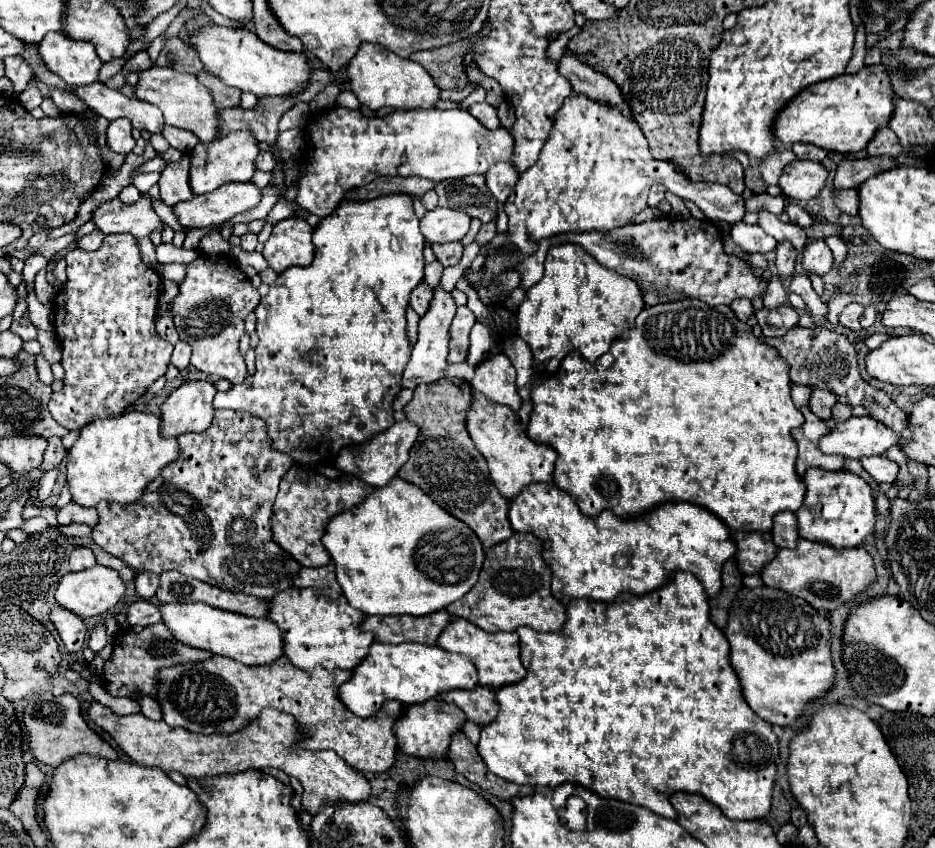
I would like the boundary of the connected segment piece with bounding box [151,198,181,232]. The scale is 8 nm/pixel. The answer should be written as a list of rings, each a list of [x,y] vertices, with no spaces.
[[[151,198],[151,206],[153,206],[153,210],[157,212],[157,216],[159,216],[163,222],[167,222],[175,232],[181,230],[181,224],[177,224],[177,218],[173,216],[173,210],[171,210],[167,204],[163,204],[161,200]]]

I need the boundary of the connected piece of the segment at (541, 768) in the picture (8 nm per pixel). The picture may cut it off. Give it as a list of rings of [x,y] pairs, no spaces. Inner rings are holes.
[[[677,572],[669,578],[669,582],[647,594],[631,594],[621,592],[613,602],[597,602],[597,600],[571,600],[567,604],[567,620],[559,632],[537,632],[529,626],[521,626],[515,630],[519,636],[523,666],[527,668],[527,676],[515,684],[507,684],[497,690],[499,714],[497,718],[481,728],[481,738],[477,742],[477,752],[483,758],[489,772],[497,774],[515,784],[529,786],[547,786],[555,788],[563,782],[575,782],[597,796],[609,796],[621,802],[629,802],[635,806],[649,808],[651,812],[677,818],[675,808],[669,804],[669,796],[677,790],[701,794],[705,800],[711,800],[727,818],[731,820],[757,820],[765,816],[771,808],[771,788],[775,782],[775,758],[779,756],[777,736],[771,730],[771,724],[759,718],[741,694],[739,680],[729,666],[729,642],[725,634],[717,630],[717,626],[709,620],[709,604],[707,596],[701,588],[701,582],[689,572]]]

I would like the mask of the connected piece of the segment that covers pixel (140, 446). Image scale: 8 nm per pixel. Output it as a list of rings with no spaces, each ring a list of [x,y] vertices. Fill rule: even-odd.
[[[125,412],[117,418],[107,420],[95,420],[93,424],[87,424],[81,428],[81,434],[73,448],[67,452],[67,484],[71,500],[79,506],[97,506],[101,500],[107,502],[119,502],[119,504],[131,504],[133,500],[141,498],[141,492],[145,490],[145,484],[149,480],[155,480],[161,472],[161,468],[175,460],[177,456],[177,440],[165,440],[159,434],[159,416],[147,414],[147,412]]]

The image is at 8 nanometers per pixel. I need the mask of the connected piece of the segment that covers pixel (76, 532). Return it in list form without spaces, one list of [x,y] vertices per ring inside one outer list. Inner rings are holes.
[[[71,523],[65,526],[58,526],[58,529],[69,537],[89,537],[92,528],[86,524]]]

